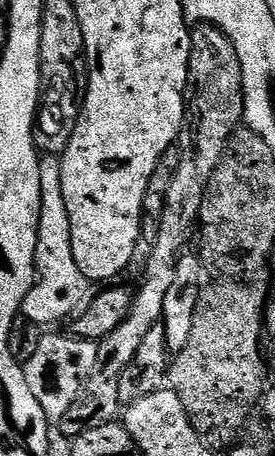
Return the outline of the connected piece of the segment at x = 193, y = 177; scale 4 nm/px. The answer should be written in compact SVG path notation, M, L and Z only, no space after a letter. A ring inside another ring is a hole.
M213 25L197 26L191 32L189 73L186 84L187 100L185 109L185 119L182 121L181 131L178 133L176 148L178 151L178 161L176 173L173 175L172 183L169 184L165 199L160 206L160 221L158 229L148 253L142 275L143 282L140 287L133 292L131 307L124 321L114 329L110 335L98 343L97 363L88 377L83 389L74 401L72 407L68 409L63 421L58 424L58 431L66 436L66 439L78 437L86 430L94 427L107 425L109 422L117 420L122 406L120 399L120 375L123 374L128 363L136 357L136 352L140 351L140 346L144 343L144 338L152 327L158 325L162 320L164 311L165 296L168 295L169 288L172 287L173 280L176 279L179 259L187 248L187 241L194 229L197 228L200 207L203 205L204 191L214 170L219 166L223 151L226 150L227 139L241 126L243 115L243 71L240 61L236 56L232 43L223 35L220 30Z

